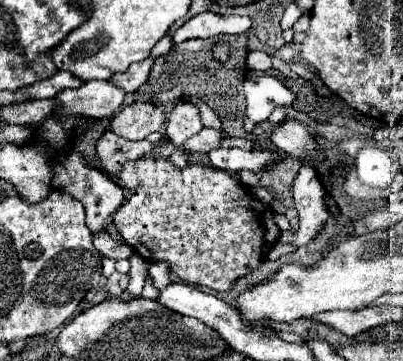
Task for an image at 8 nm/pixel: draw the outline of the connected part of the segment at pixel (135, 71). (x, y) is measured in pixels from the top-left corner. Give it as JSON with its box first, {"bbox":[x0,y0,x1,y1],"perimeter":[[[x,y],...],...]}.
{"bbox":[111,57,153,93],"perimeter":[[[149,57],[149,59],[141,61],[141,63],[131,65],[125,73],[119,73],[119,75],[113,77],[111,81],[113,81],[119,89],[125,89],[125,93],[133,93],[133,91],[137,91],[137,87],[141,87],[141,85],[147,81],[151,67],[153,67],[153,59]]]}

